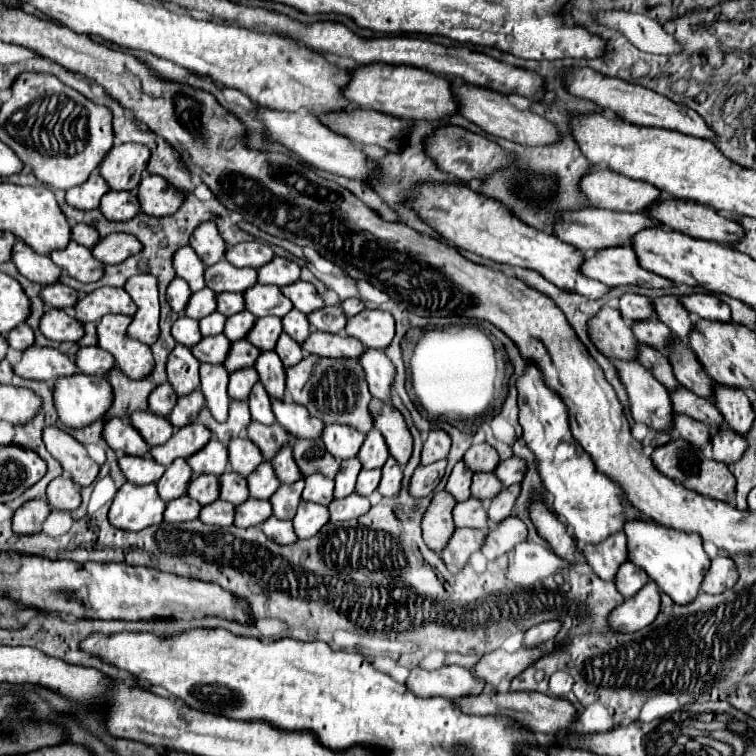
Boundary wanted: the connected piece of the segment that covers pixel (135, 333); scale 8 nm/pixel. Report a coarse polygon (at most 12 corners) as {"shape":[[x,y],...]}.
{"shape":[[131,276],[125,292],[137,304],[127,336],[153,344],[159,336],[157,280]]}

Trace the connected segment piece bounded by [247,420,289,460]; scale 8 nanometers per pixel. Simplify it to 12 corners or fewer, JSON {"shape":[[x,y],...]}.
{"shape":[[251,420],[247,438],[261,448],[265,460],[289,434],[275,422],[265,426]]}

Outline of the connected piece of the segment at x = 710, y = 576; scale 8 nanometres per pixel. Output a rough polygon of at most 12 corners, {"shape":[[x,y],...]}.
{"shape":[[729,556],[711,560],[703,592],[721,594],[739,580],[739,570]]}

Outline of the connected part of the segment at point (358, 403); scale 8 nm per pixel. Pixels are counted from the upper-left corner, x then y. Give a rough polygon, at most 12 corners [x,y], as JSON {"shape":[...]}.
{"shape":[[307,354],[285,370],[293,402],[325,424],[373,428],[355,358]]}

